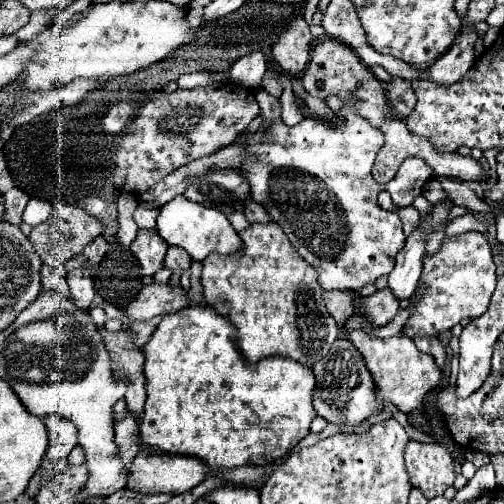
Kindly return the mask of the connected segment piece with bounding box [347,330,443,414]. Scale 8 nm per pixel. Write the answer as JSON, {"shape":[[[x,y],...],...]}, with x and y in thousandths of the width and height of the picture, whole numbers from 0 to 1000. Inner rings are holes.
{"shape":[[[696,655],[688,671],[716,698],[724,726],[740,746],[744,778],[756,794],[784,802],[800,821],[815,821],[815,817],[843,821],[839,794],[843,794],[847,778],[867,770],[879,750],[875,730],[863,726],[863,714],[851,702],[831,698],[823,679],[800,663],[776,667],[776,671],[748,671],[748,667],[712,659],[712,655]]]}

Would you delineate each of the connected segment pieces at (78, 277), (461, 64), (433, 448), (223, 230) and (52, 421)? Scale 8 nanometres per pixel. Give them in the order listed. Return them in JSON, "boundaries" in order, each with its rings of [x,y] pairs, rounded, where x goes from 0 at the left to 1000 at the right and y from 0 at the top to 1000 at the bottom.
{"boundaries":[[[[153,532],[145,540],[137,540],[137,575],[141,575],[141,595],[149,599],[149,607],[165,619],[177,619],[188,575],[185,575],[185,552],[173,544],[169,532]]],[[[919,52],[903,87],[855,127],[847,143],[855,159],[863,159],[867,167],[899,167],[903,159],[911,159],[911,151],[919,151],[942,123],[942,79],[946,67],[935,56]]],[[[815,873],[804,889],[804,917],[815,964],[831,968],[851,992],[879,984],[903,956],[899,913],[875,881],[835,881]]],[[[347,389],[347,397],[323,405],[312,429],[312,460],[335,488],[363,492],[379,508],[379,516],[391,520],[403,520],[419,500],[458,508],[482,488],[474,464],[462,456],[450,429],[427,421],[427,413],[403,413],[399,405],[387,405],[367,389]]],[[[93,825],[89,829],[89,845],[93,845],[97,869],[101,869],[89,905],[101,917],[113,917],[121,909],[133,909],[137,897],[157,881],[149,841],[125,833],[121,825]]]]}

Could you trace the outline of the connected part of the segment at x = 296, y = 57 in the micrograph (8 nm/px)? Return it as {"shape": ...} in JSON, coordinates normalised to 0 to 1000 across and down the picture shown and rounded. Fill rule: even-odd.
{"shape":[[[593,32],[593,40],[577,40],[577,48],[569,52],[569,60],[562,63],[562,71],[554,71],[554,83],[542,91],[542,123],[573,151],[597,151],[601,139],[613,127],[613,103],[617,91],[625,87],[625,75],[617,71],[613,48]]]}

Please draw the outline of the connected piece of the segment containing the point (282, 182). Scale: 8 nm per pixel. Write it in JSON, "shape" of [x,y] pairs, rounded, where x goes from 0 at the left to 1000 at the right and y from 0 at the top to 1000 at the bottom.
{"shape":[[[681,210],[681,234],[669,250],[625,234],[601,234],[585,250],[565,250],[562,238],[542,246],[542,258],[514,254],[486,286],[490,325],[478,325],[482,349],[502,377],[502,397],[526,409],[538,437],[562,452],[573,480],[633,540],[633,567],[641,575],[712,575],[724,563],[740,563],[752,548],[768,548],[784,528],[784,508],[804,484],[800,444],[784,417],[760,417],[748,405],[752,381],[768,377],[784,413],[815,409],[823,385],[839,385],[839,369],[859,349],[859,337],[831,313],[808,313],[784,353],[768,365],[748,365],[736,349],[736,333],[748,302],[760,290],[760,262],[720,238],[696,210]]]}

